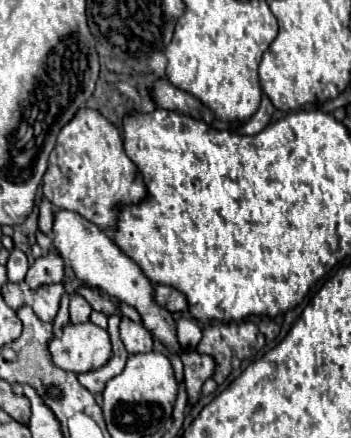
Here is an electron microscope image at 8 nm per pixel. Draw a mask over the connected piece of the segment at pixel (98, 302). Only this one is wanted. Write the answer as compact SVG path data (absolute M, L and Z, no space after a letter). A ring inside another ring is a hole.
M78 288L78 294L86 298L86 302L92 306L93 310L101 311L107 316L116 310L113 301L102 296L102 292L98 288Z

